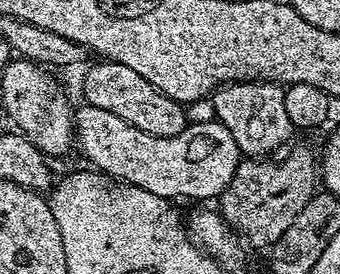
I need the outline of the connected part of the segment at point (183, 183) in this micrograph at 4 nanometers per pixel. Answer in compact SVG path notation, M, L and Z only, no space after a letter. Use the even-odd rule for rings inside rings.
M88 105L76 108L73 117L75 147L90 168L119 183L147 189L155 197L170 201L177 199L216 200L235 177L235 169L243 158L235 137L219 122L189 123L175 137L155 137L127 125L123 117L115 117L105 109Z

